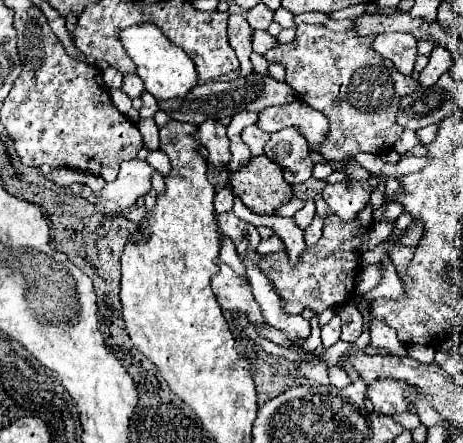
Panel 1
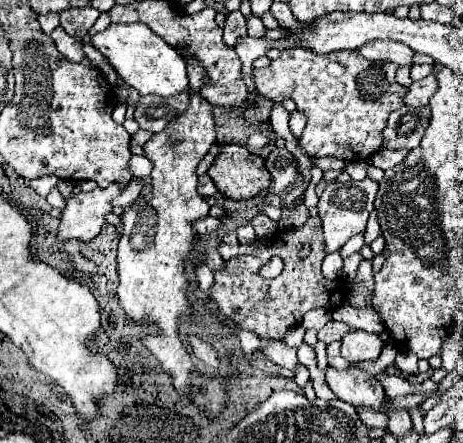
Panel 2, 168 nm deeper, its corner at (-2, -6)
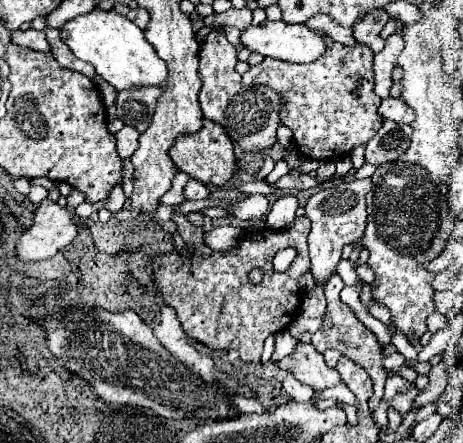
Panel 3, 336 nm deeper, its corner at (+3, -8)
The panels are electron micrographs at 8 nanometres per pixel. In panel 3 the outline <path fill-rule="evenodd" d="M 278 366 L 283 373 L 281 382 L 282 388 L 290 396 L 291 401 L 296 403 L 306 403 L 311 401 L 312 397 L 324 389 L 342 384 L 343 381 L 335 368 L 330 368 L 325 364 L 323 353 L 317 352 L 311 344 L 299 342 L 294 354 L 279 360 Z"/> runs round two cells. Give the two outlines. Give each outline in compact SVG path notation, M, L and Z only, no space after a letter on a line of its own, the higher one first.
M299 342L294 354L279 360L278 366L282 373L293 371L296 381L310 386L316 394L343 383L338 371L325 364L323 353L317 352L312 343Z
M293 371L283 372L281 379L282 388L290 396L291 401L296 403L306 403L311 401L312 397L316 395L315 391L308 385L301 384L296 381Z

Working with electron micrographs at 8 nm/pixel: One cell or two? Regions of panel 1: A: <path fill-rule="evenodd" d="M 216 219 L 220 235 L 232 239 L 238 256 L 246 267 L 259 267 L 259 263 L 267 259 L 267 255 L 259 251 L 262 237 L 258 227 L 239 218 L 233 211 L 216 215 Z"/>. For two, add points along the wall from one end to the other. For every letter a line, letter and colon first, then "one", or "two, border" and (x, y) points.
A: one

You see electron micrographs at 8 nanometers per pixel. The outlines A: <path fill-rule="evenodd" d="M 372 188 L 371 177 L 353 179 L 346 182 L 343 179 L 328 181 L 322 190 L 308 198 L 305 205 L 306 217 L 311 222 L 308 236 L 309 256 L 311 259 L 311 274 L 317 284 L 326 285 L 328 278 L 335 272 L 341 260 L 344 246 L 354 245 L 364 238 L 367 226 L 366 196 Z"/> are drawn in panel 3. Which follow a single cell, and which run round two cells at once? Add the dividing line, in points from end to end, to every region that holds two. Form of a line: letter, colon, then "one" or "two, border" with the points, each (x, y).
A: one

